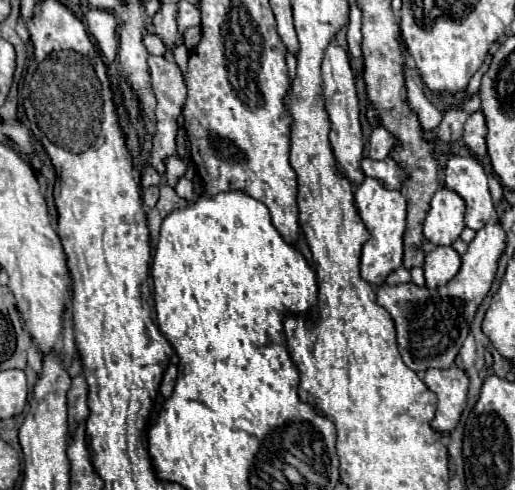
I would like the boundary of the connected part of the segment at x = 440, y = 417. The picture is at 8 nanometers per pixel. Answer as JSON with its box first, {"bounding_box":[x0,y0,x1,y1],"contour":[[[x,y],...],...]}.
{"bounding_box":[423,364,469,432],"contour":[[[451,364],[449,368],[429,368],[423,382],[437,394],[437,412],[431,426],[439,432],[453,432],[467,402],[469,378],[463,368]]]}

